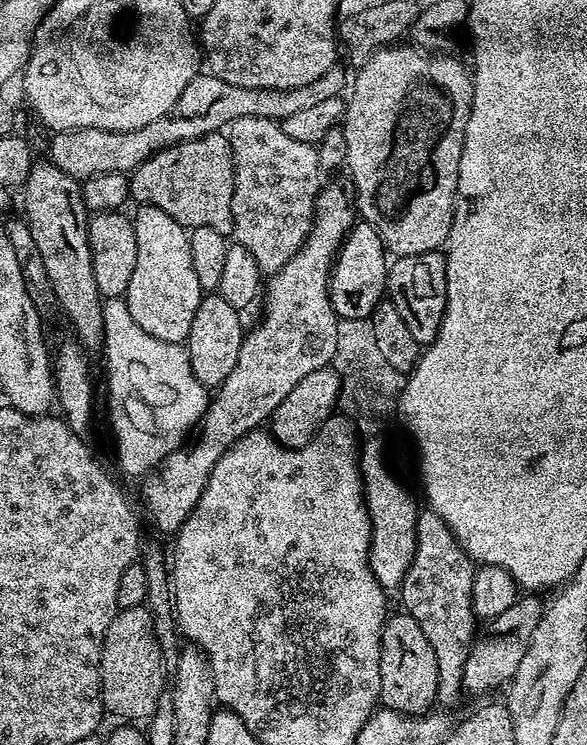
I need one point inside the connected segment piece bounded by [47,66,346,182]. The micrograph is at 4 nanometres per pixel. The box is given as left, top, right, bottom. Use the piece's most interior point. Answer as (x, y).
(208, 105)

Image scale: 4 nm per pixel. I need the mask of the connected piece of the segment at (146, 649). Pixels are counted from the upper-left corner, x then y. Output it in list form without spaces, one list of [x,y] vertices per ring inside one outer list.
[[[144,606],[119,609],[106,630],[100,655],[100,697],[105,709],[124,722],[147,722],[165,690],[166,665],[151,612]]]

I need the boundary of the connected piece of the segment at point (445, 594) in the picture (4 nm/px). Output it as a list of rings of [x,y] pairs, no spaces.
[[[431,510],[417,511],[414,562],[410,570],[406,570],[398,595],[404,603],[403,611],[412,616],[418,626],[422,626],[426,642],[434,646],[434,658],[438,658],[436,699],[441,705],[456,704],[462,697],[464,660],[477,635],[478,617],[472,611],[472,579],[475,573],[472,557],[464,553],[464,548],[454,538],[450,526],[442,522],[440,515]]]

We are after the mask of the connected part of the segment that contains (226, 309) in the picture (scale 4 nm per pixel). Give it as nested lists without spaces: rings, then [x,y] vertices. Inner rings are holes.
[[[208,294],[203,297],[194,314],[194,322],[190,322],[190,334],[186,341],[188,357],[194,378],[202,382],[209,390],[220,387],[226,378],[230,378],[230,370],[238,366],[238,350],[242,350],[242,342],[246,335],[246,327],[240,321],[241,309],[230,306],[226,298],[218,294]]]

